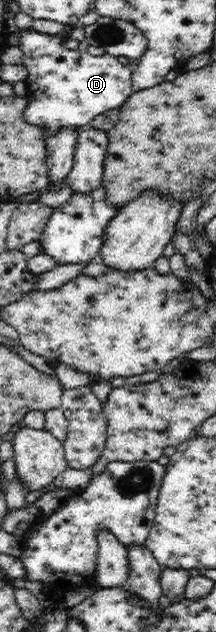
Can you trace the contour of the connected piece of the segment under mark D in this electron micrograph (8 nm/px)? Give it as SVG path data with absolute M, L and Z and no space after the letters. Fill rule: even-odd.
M36 30L18 32L18 48L23 51L28 75L24 80L27 104L21 119L27 124L41 127L47 135L61 129L79 129L89 126L100 114L120 108L132 95L131 65L123 65L116 56L94 56L79 49L70 50L58 36L39 34Z

